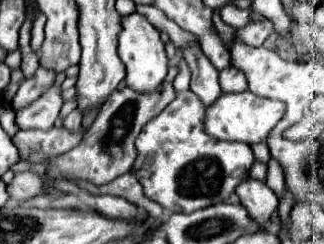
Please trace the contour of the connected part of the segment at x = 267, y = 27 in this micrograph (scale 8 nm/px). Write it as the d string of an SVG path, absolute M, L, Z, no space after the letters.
M260 20L254 24L248 24L240 30L234 30L234 40L244 40L250 46L262 46L264 40L274 32L274 24L270 20Z

